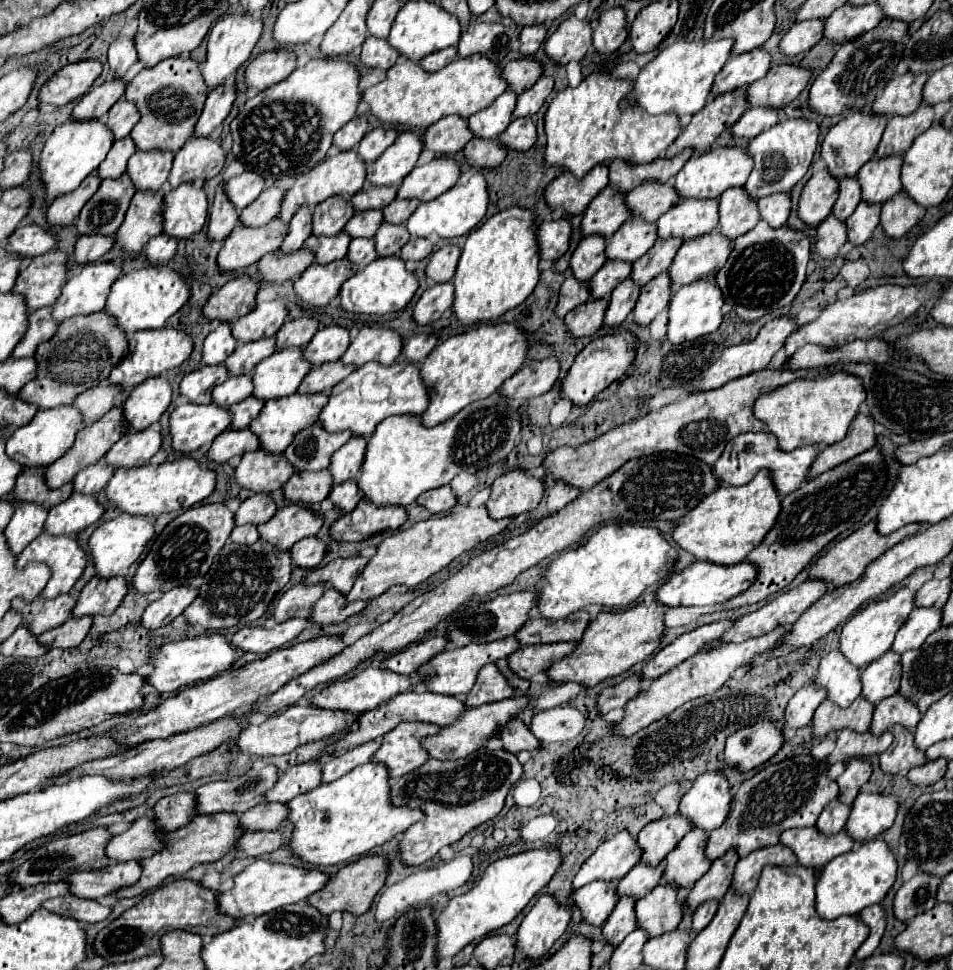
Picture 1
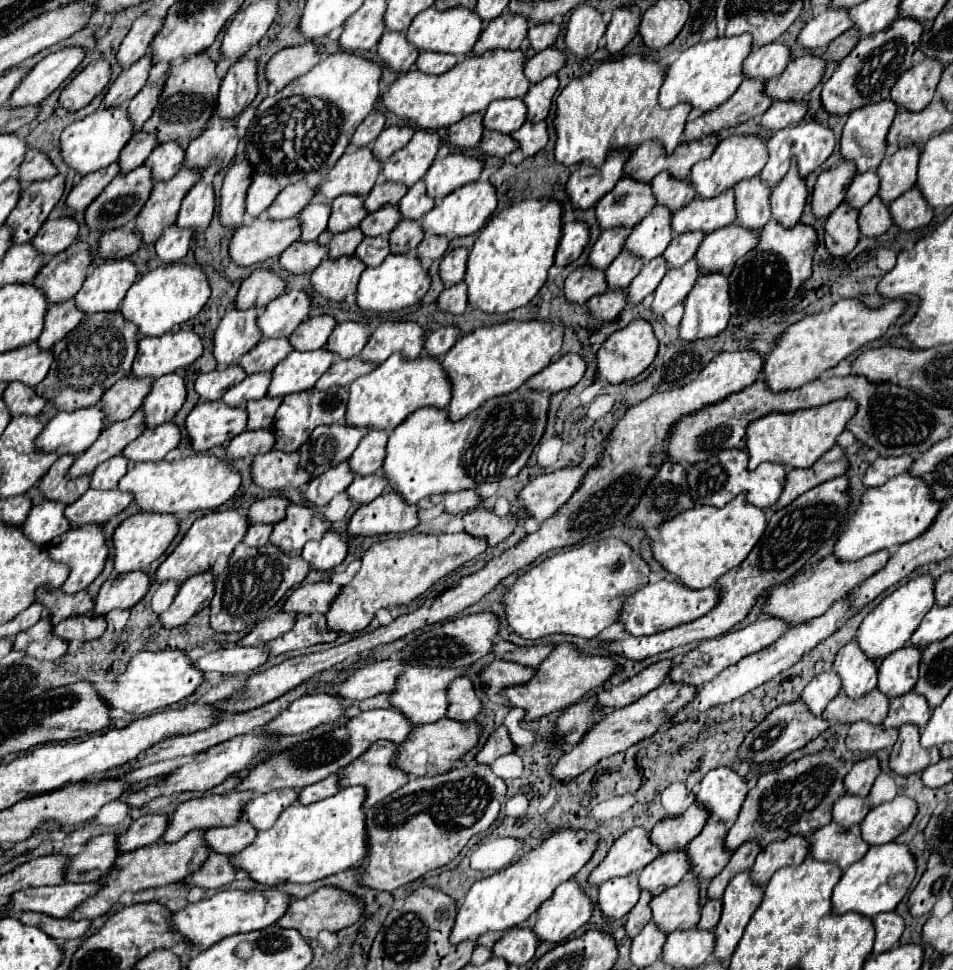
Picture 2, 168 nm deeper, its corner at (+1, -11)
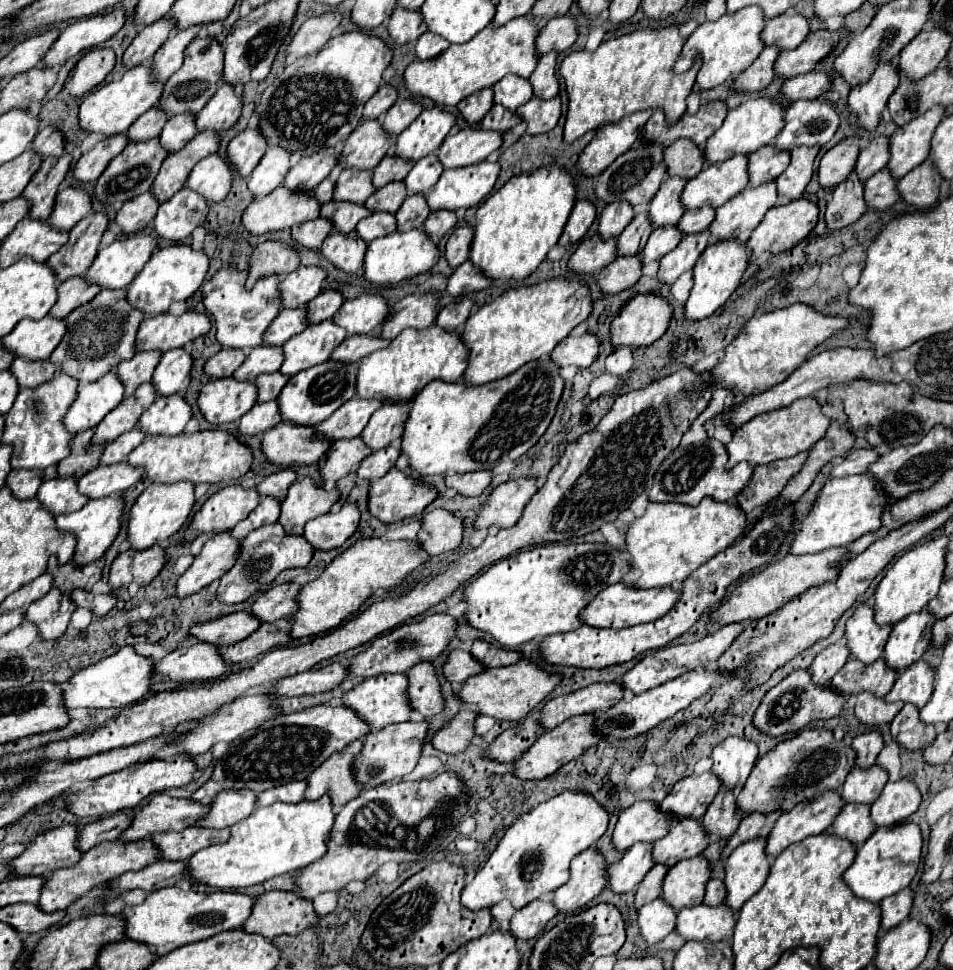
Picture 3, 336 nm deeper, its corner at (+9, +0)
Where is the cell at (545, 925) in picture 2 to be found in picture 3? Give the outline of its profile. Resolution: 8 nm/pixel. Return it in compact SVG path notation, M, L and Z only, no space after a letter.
M596 846L584 850L572 860L570 880L554 892L554 906L560 912L584 908L608 882L608 864Z

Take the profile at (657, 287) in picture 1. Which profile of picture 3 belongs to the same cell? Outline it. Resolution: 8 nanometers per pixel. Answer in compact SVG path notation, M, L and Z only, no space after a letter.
M704 230L702 234L690 234L690 238L682 238L678 248L668 252L660 260L660 270L658 270L660 282L674 284L682 272L694 268L694 262L708 246L708 238L710 238L708 230Z

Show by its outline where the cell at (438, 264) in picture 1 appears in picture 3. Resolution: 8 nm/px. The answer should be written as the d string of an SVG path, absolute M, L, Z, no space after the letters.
M470 226L456 228L446 244L446 260L452 268L458 268L462 262L470 258L470 242L474 238L474 230Z

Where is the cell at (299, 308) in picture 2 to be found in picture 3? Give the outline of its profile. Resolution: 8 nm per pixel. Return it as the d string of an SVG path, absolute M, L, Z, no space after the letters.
M300 266L290 272L280 284L280 296L284 308L298 308L308 304L322 292L326 270L318 266Z

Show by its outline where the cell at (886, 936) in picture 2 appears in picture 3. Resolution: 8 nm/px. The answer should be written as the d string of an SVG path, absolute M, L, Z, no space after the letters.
M904 888L900 892L896 892L894 896L888 896L880 902L882 906L882 930L890 930L894 926L898 926L900 922L904 922L910 914L914 902L914 892L912 888Z

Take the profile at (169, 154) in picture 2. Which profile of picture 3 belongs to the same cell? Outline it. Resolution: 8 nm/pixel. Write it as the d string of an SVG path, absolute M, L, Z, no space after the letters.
M176 114L172 116L162 134L160 134L160 142L168 152L176 152L180 148L184 148L184 144L188 140L192 140L196 136L196 116L194 114Z

